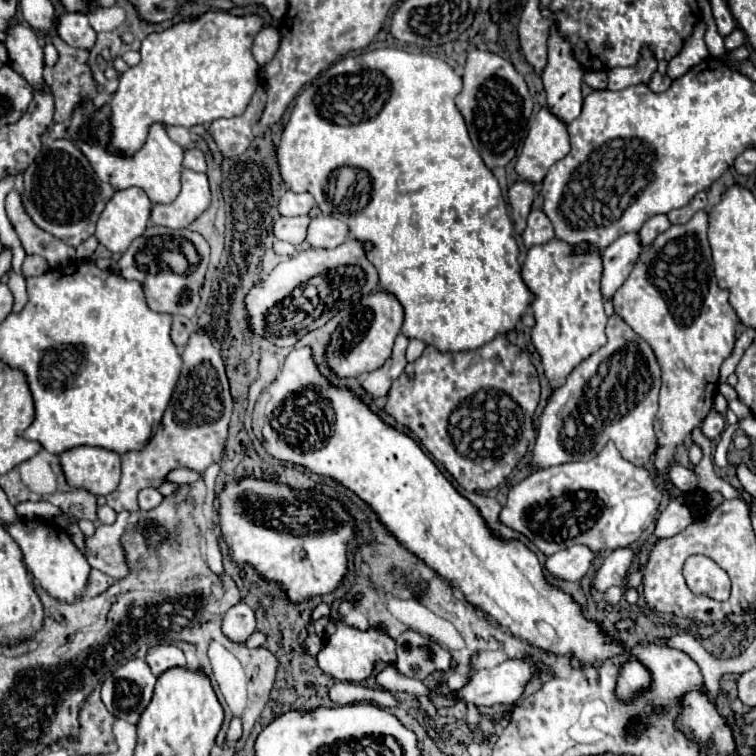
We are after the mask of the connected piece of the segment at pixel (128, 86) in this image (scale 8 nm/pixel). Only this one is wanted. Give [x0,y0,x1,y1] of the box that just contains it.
[109,11,265,155]

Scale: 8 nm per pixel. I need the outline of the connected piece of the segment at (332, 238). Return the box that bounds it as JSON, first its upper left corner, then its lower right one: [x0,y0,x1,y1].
[307,215,349,249]

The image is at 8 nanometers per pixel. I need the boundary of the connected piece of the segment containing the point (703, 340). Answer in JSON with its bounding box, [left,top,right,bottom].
[613,211,739,475]

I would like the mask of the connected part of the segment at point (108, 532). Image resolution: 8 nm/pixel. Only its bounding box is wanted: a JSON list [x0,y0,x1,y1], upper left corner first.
[85,511,129,579]

